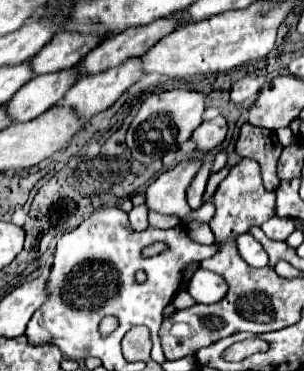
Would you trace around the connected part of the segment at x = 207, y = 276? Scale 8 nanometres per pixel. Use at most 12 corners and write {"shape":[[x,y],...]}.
{"shape":[[198,268],[186,290],[200,304],[226,296],[222,276]]}

